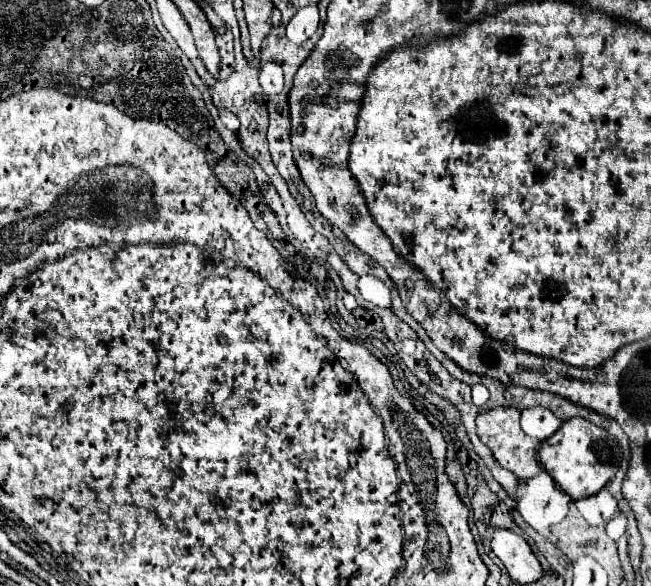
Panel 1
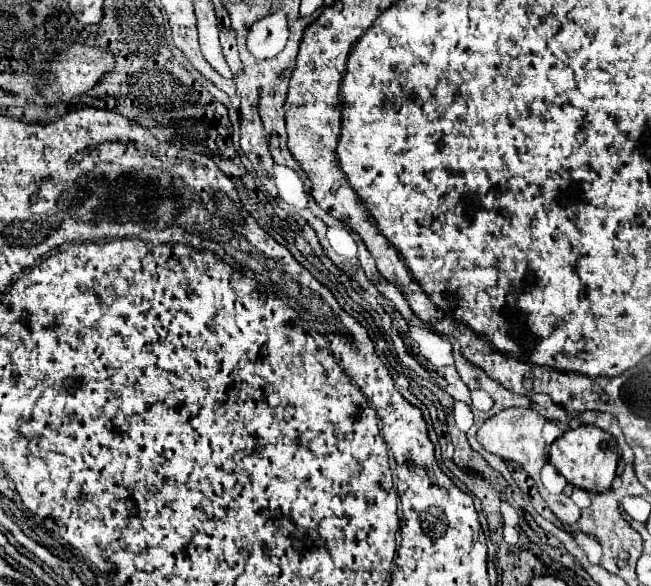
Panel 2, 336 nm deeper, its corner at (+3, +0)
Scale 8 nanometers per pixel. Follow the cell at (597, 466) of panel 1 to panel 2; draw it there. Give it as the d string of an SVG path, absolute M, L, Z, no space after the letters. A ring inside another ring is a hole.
M578 426L568 432L564 432L554 444L550 446L548 462L568 480L568 484L582 488L590 494L600 494L610 488L614 476L616 476L616 440L608 432L596 428L596 426Z

